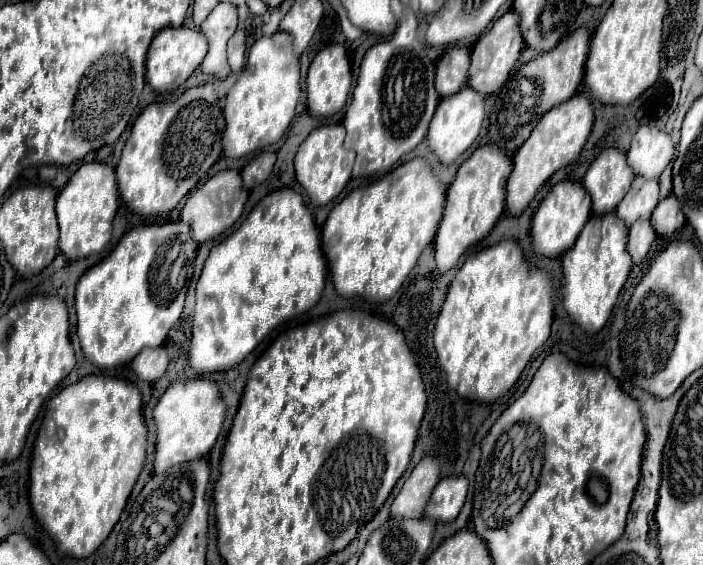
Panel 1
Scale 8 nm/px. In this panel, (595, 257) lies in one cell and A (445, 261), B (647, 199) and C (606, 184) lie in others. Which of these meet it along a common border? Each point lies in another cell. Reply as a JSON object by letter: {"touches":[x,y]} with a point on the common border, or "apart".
{"A":"apart","B":{"touches":[621,220]},"C":{"touches":[602,214]}}

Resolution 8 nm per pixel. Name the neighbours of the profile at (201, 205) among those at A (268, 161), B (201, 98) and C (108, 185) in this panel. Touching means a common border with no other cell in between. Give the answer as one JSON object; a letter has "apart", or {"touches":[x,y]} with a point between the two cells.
{"A":{"touches":[243,182]},"B":{"touches":[190,191]},"C":"apart"}

